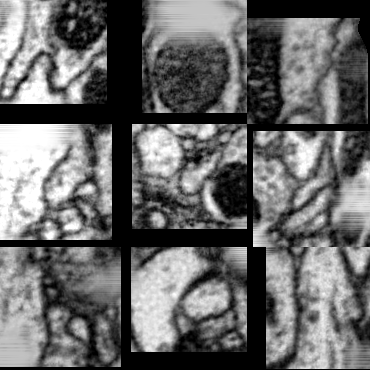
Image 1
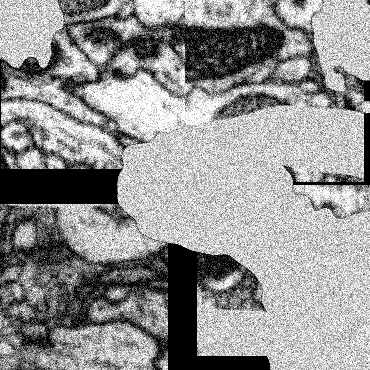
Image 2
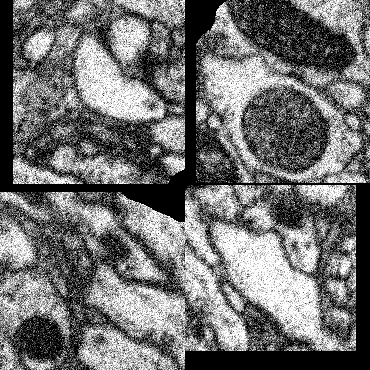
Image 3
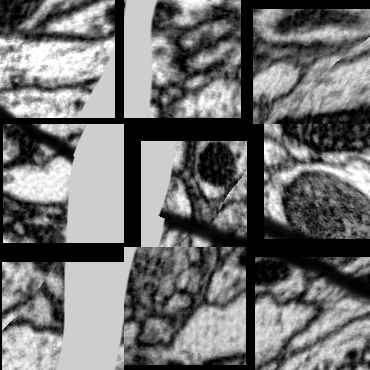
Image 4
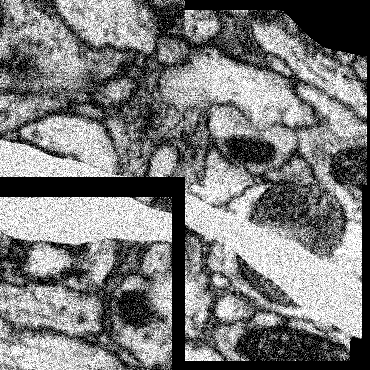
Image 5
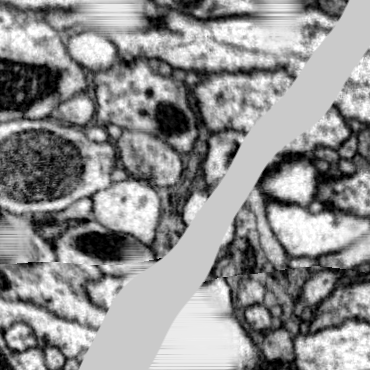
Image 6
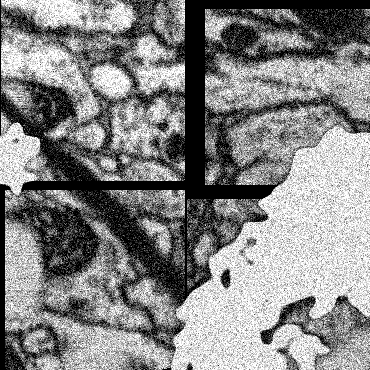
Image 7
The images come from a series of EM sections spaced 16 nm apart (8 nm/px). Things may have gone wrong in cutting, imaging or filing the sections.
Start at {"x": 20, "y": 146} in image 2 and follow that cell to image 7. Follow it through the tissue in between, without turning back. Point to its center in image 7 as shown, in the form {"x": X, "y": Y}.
{"x": 37, "y": 341}

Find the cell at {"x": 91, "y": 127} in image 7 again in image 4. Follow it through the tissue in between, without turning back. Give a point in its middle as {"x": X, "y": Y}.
{"x": 271, "y": 153}

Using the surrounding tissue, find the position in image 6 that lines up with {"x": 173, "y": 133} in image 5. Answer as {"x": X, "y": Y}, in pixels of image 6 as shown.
{"x": 223, "y": 261}

